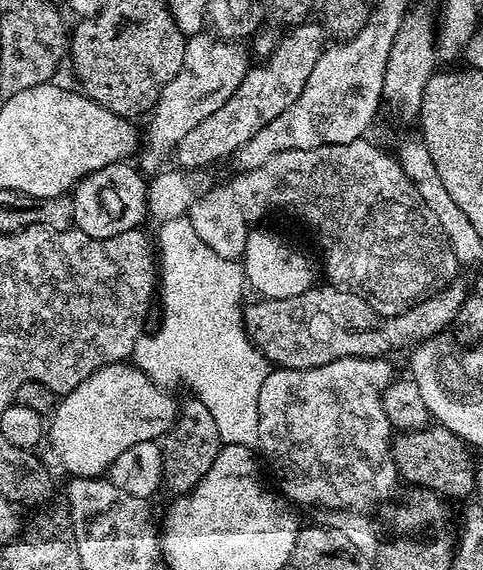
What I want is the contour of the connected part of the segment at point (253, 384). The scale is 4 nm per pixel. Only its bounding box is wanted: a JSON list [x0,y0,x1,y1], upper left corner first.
[132,216,271,446]

